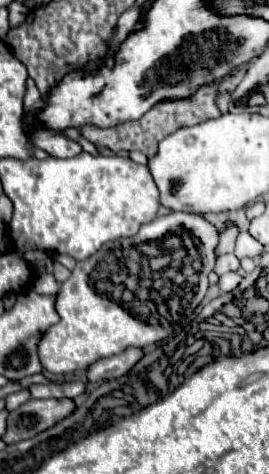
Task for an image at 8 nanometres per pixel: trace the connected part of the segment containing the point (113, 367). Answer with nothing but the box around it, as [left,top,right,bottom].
[89,348,143,382]

